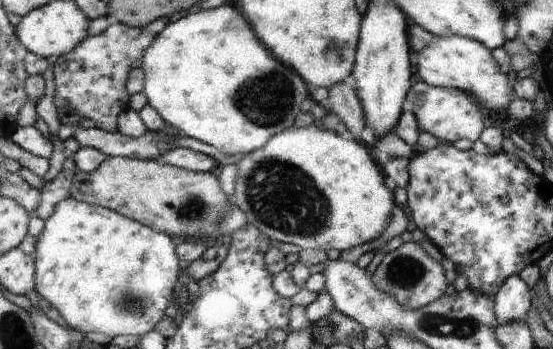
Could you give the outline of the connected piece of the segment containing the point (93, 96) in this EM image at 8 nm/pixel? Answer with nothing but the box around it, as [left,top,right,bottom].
[55,16,169,132]

